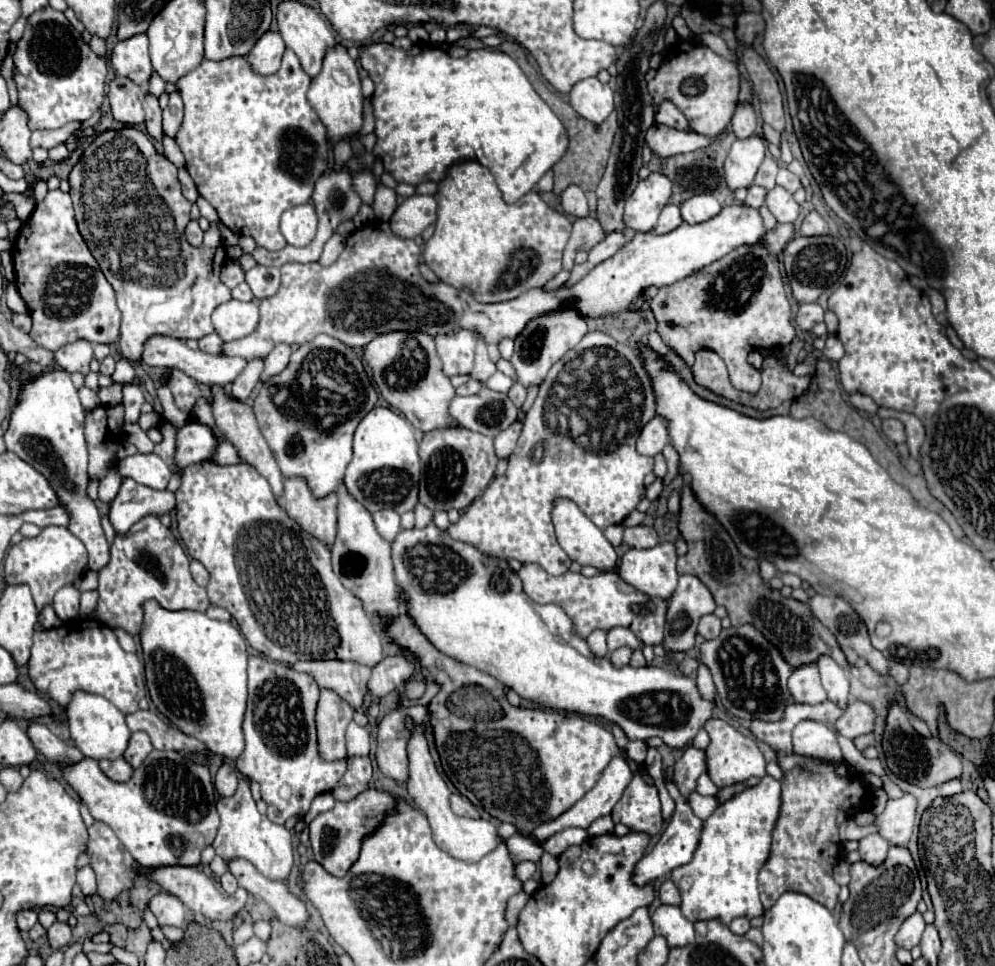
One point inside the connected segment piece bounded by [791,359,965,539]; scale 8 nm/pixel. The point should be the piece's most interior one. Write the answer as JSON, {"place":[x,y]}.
{"place":[822,400]}

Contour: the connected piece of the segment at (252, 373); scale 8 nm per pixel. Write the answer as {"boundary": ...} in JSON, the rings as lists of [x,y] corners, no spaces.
{"boundary":[[[253,359],[247,363],[247,367],[243,369],[243,373],[233,381],[233,387],[231,387],[231,395],[235,399],[241,399],[245,401],[251,391],[255,389],[259,377],[261,377],[261,371],[263,371],[263,359]]]}

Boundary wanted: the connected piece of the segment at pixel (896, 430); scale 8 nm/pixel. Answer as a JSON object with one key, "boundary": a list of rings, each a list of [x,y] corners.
{"boundary":[[[883,419],[881,429],[883,429],[883,433],[887,435],[889,441],[893,441],[893,443],[905,441],[905,425],[899,419]]]}

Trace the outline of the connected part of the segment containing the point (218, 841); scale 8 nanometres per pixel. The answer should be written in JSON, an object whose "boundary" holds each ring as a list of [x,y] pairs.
{"boundary":[[[245,777],[239,779],[239,787],[237,787],[233,797],[217,801],[217,811],[221,817],[221,825],[219,825],[217,837],[213,841],[215,853],[219,857],[223,857],[225,861],[235,859],[235,857],[243,857],[243,859],[251,861],[265,877],[285,881],[291,867],[293,867],[291,831],[285,825],[271,823],[265,815],[261,815],[257,811],[255,799],[251,797],[249,781]]]}

